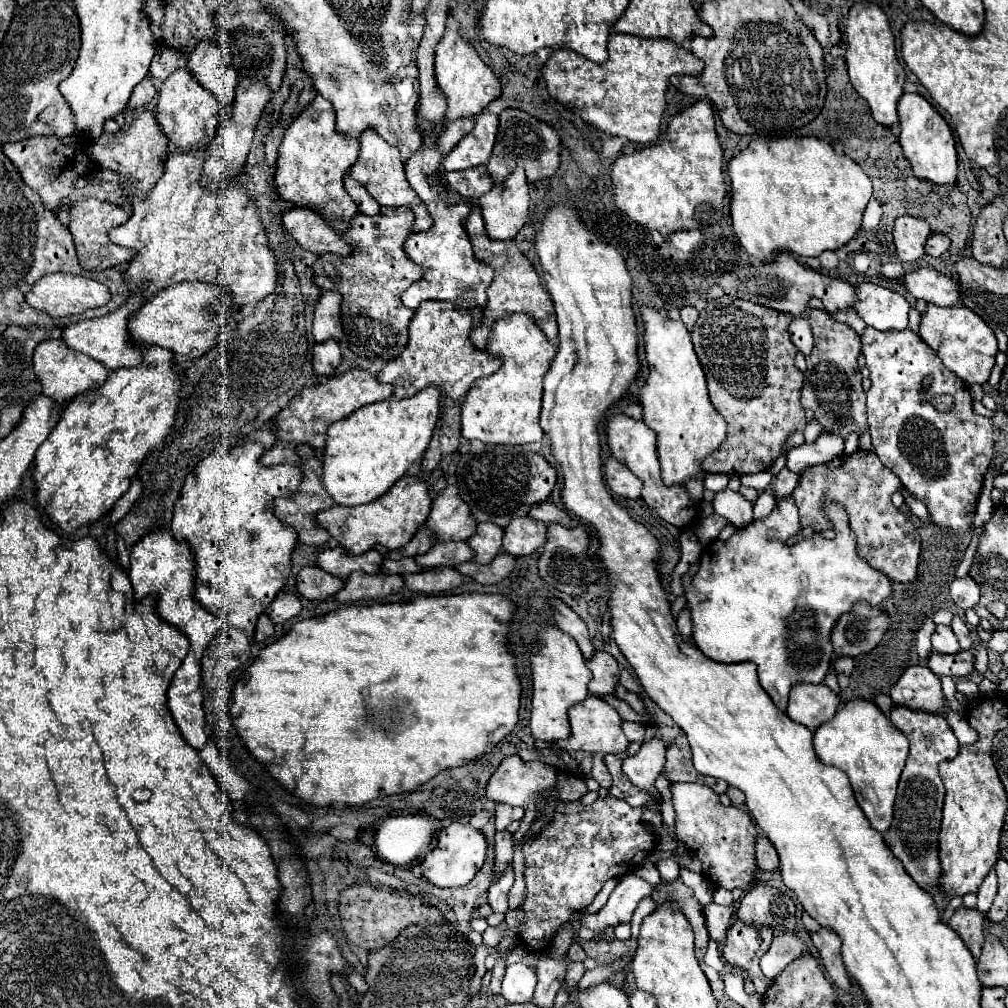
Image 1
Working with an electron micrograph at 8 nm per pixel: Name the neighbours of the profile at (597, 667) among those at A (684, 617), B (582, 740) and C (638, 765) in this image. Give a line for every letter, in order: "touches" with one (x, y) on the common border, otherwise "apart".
A: apart
B: touches (596, 695)
C: apart

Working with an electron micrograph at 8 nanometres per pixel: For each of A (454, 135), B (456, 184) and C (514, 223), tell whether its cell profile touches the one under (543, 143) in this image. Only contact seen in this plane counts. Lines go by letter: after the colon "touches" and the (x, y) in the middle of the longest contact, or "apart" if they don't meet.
A: apart
B: touches (489, 173)
C: touches (511, 172)

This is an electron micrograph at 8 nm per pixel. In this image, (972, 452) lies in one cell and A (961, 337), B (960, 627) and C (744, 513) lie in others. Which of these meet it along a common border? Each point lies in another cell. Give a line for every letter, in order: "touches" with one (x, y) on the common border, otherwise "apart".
A: touches (942, 361)
B: apart
C: apart

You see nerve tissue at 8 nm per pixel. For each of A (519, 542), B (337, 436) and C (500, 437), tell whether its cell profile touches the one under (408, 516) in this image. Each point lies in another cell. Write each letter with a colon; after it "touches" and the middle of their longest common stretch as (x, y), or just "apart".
A: apart
B: touches (375, 498)
C: apart

